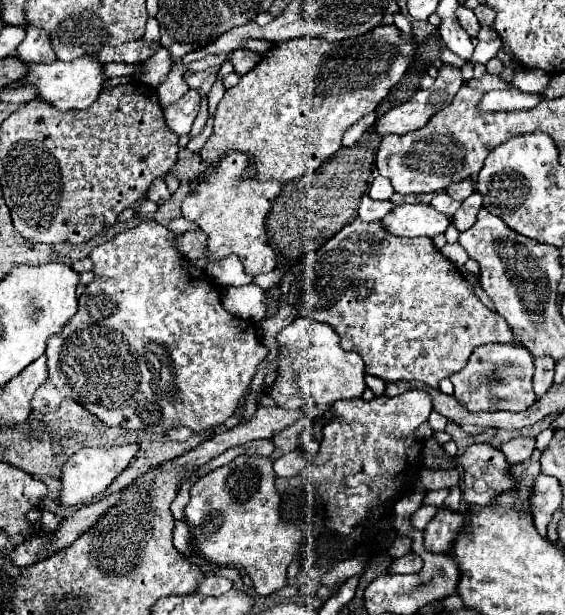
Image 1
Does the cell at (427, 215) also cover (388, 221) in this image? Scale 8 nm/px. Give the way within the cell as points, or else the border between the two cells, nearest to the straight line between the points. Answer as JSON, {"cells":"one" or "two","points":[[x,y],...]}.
{"cells":"one","points":[[407,217]]}

